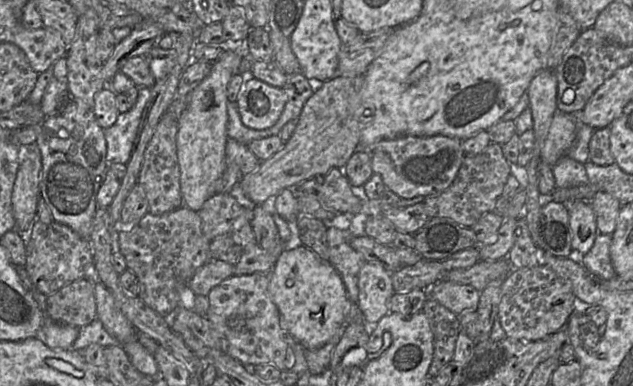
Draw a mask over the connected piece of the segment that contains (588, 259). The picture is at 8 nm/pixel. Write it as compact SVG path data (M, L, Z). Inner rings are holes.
M611 234L596 235L591 249L582 257L581 264L595 277L608 280L616 275L610 258Z

